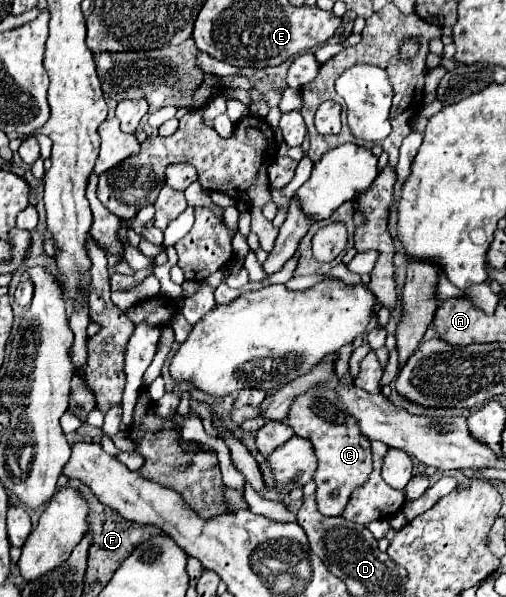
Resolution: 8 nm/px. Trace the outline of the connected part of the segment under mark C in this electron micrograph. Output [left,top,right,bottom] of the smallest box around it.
[287,386,373,516]

